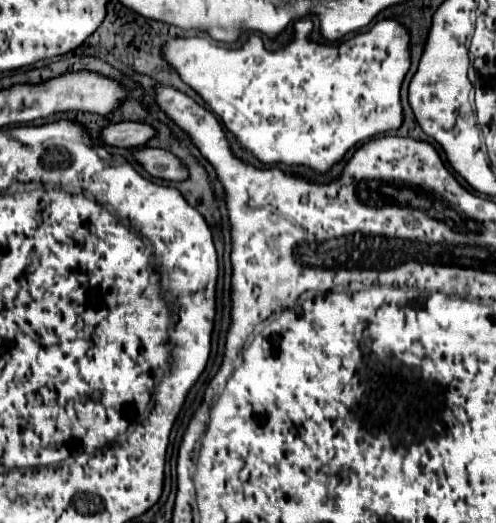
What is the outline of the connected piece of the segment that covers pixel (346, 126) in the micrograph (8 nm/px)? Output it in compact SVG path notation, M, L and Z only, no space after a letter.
M387 18L387 24L377 24L377 28L371 28L371 30L358 33L358 42L341 42L341 44L319 44L319 42L313 42L309 38L309 34L313 32L313 22L311 20L305 20L301 24L295 22L295 28L293 28L293 38L291 42L283 44L281 48L277 50L267 50L263 40L259 36L251 36L245 46L241 48L219 48L215 44L209 42L209 38L201 38L201 36L187 36L187 38L169 38L165 44L163 44L163 58L165 62L169 64L171 70L175 70L179 74L179 78L191 86L209 106L209 110L213 114L217 114L221 118L221 122L225 124L225 128L233 133L237 144L249 152L255 160L259 160L263 166L277 166L277 164L285 164L285 166L307 166L311 168L315 174L327 174L337 162L341 162L345 158L345 154L357 146L359 142L363 140L369 140L373 136L379 136L379 134L385 134L389 130L399 130L401 124L403 124L403 106L401 106L401 86L403 86L403 80L405 80L405 74L409 72L411 68L411 52L409 52L409 28L405 28L401 22L393 20L393 18Z

